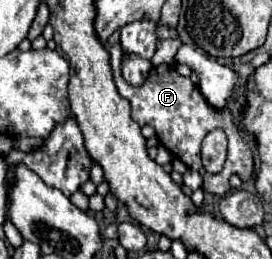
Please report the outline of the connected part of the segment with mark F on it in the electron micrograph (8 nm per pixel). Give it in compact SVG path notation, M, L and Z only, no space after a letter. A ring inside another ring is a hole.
M120 43L110 45L106 44L106 49L110 50L112 54L112 72L114 72L114 80L116 80L116 86L118 86L118 92L130 100L132 104L132 120L138 122L140 126L144 124L150 124L154 130L156 130L156 136L160 140L160 144L164 148L168 148L176 158L180 158L188 168L192 170L198 170L198 154L200 154L200 146L202 146L202 140L204 136L214 130L214 128L222 128L226 132L226 138L228 138L228 158L224 162L224 168L222 172L218 174L210 174L210 172L204 172L202 178L204 178L204 190L210 192L210 194L218 194L218 196L224 196L230 192L230 184L228 184L228 178L230 174L238 174L242 180L248 180L252 178L252 152L248 148L248 144L244 142L242 134L240 134L240 128L238 124L234 122L234 116L228 112L228 110L216 110L212 108L204 96L200 94L198 86L192 84L190 78L184 78L180 76L174 66L168 66L168 64L162 64L162 66L156 66L150 70L150 76L146 78L146 82L138 88L134 86L128 86L126 80L124 80L121 73L121 61L122 61L122 48Z

